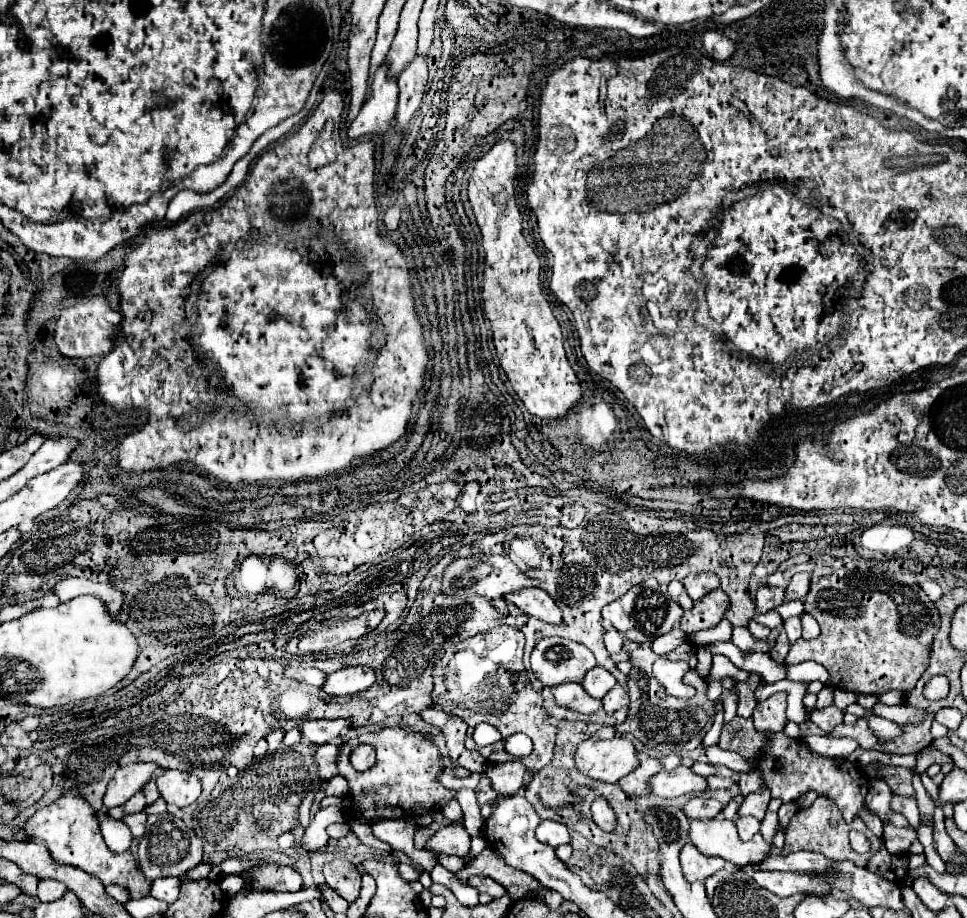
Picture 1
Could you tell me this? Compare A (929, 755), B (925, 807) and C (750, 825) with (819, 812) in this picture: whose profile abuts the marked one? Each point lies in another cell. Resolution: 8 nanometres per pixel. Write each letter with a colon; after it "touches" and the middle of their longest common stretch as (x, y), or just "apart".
A: apart
B: apart
C: apart

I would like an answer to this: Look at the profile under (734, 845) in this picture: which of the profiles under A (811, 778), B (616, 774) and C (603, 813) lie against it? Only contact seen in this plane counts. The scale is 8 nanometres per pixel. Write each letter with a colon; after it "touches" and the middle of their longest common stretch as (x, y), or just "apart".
A: apart
B: apart
C: apart

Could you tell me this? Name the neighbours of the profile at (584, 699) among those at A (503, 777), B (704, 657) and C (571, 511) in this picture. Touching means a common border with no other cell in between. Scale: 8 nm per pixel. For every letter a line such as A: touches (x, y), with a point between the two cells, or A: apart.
A: apart
B: apart
C: apart

